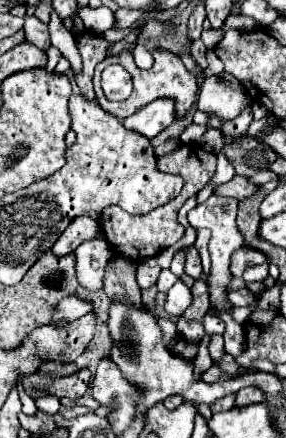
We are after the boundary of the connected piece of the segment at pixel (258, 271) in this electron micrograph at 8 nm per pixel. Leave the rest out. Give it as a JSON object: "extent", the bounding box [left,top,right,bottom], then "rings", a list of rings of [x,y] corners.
{"extent":[243,265,267,283],"rings":[[[253,265],[249,269],[245,269],[243,273],[243,279],[247,283],[253,283],[253,281],[263,281],[267,277],[267,265]]]}

